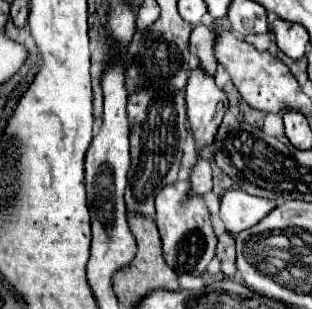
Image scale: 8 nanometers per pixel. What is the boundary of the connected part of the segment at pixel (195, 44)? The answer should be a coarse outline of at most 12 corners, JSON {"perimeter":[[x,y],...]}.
{"perimeter":[[196,26],[188,50],[206,74],[216,72],[214,28]]}

